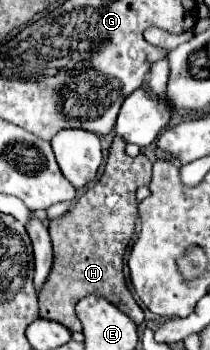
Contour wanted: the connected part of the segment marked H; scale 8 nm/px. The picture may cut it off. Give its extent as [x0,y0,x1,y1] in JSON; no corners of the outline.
[38,137,152,331]

